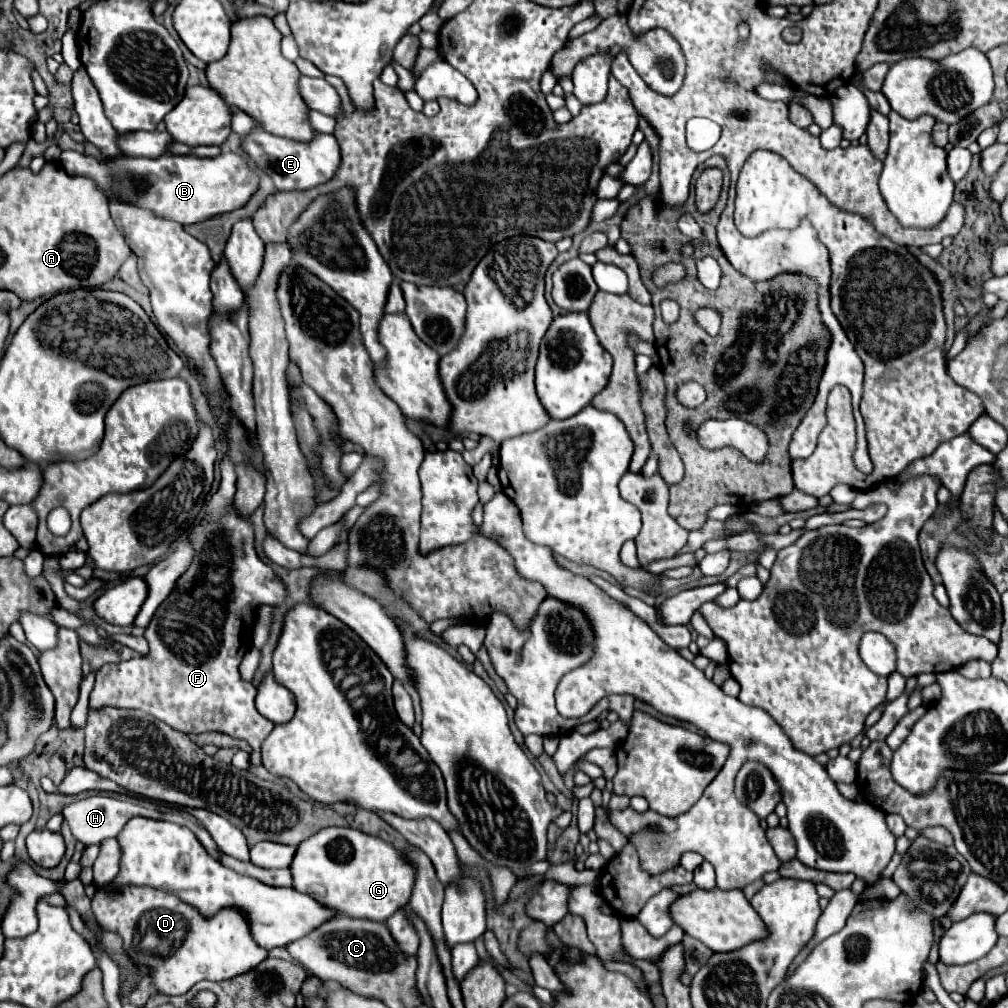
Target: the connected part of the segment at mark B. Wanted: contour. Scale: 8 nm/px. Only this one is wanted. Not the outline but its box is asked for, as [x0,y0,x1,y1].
[60,152,258,226]

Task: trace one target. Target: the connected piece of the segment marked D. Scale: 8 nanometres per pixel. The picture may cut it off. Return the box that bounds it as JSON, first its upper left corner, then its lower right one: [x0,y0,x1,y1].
[92,886,266,994]

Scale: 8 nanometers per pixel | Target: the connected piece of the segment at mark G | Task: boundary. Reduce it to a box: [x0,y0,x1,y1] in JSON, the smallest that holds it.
[290,828,414,922]

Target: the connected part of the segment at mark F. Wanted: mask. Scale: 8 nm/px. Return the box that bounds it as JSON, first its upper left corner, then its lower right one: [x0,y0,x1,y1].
[90,504,288,766]

